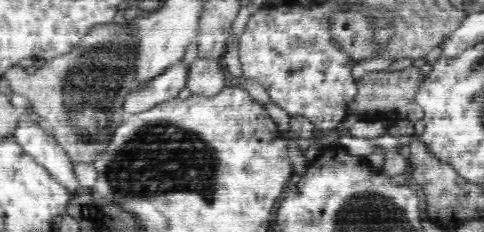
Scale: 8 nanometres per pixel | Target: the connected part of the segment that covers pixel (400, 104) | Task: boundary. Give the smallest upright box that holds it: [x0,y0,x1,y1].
[348,66,425,123]

